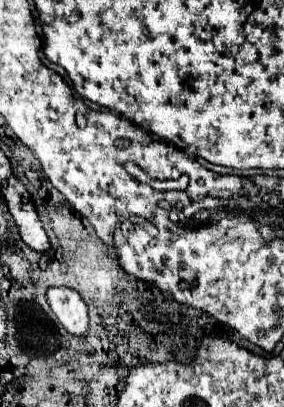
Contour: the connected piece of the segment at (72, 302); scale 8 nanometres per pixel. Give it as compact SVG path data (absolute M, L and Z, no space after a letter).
M49 288L47 290L47 302L67 332L71 332L75 336L83 336L87 332L87 324L89 324L87 306L75 290Z

